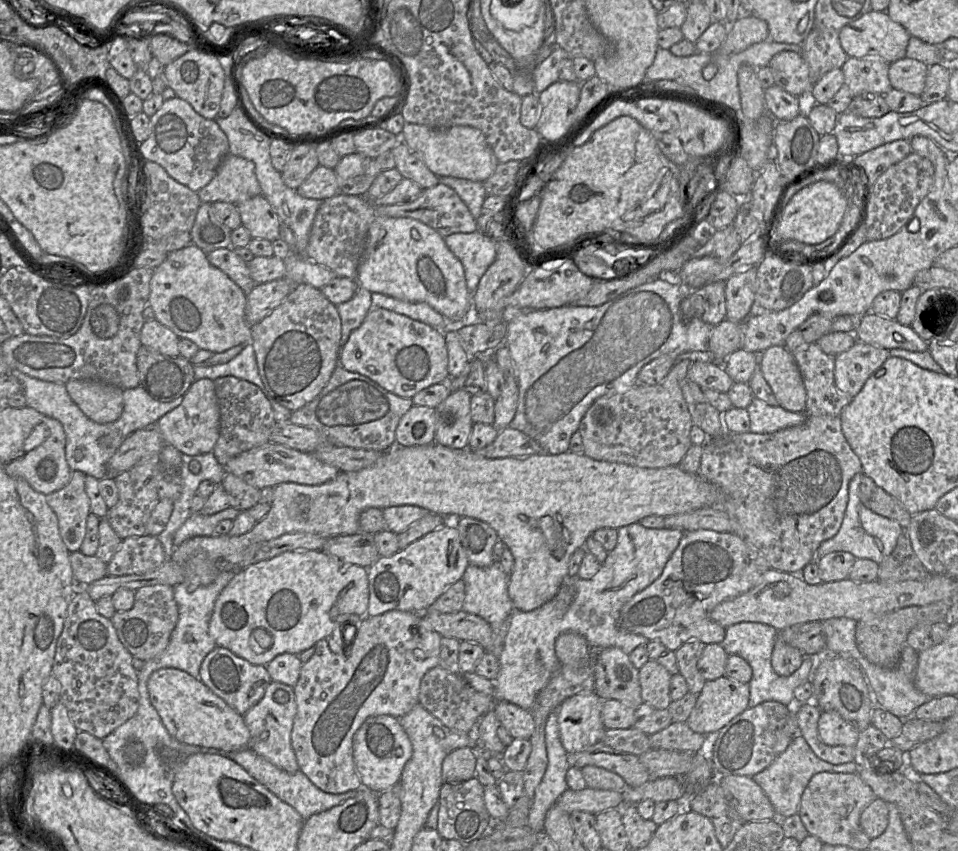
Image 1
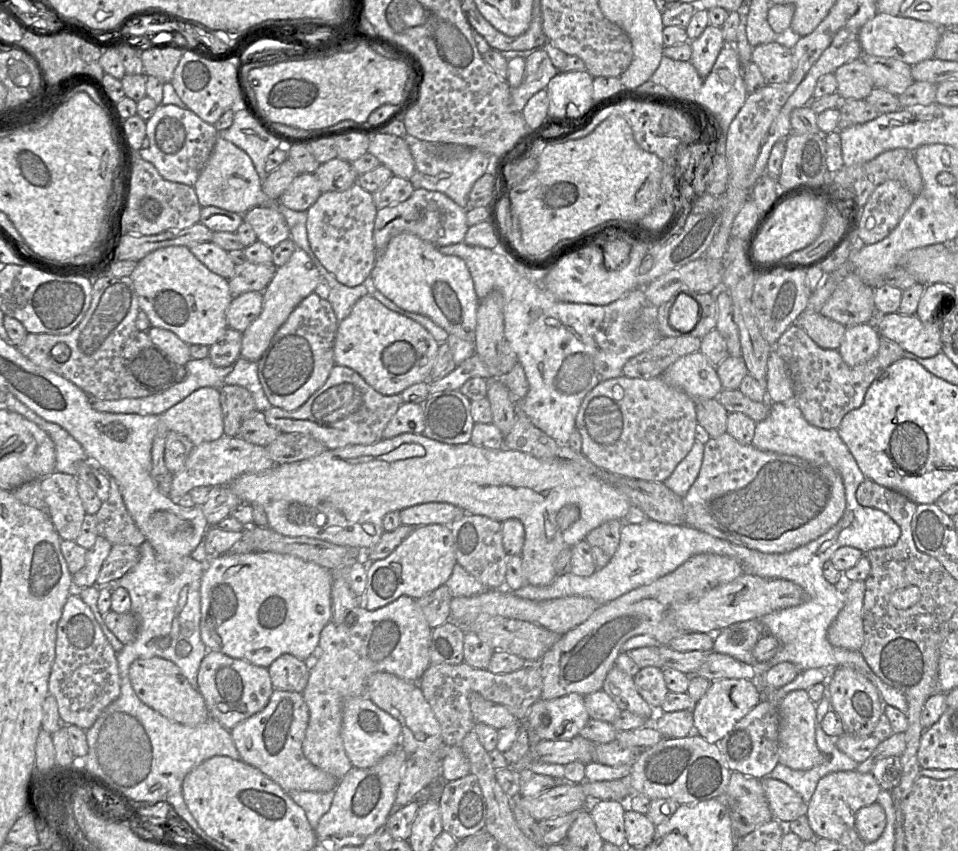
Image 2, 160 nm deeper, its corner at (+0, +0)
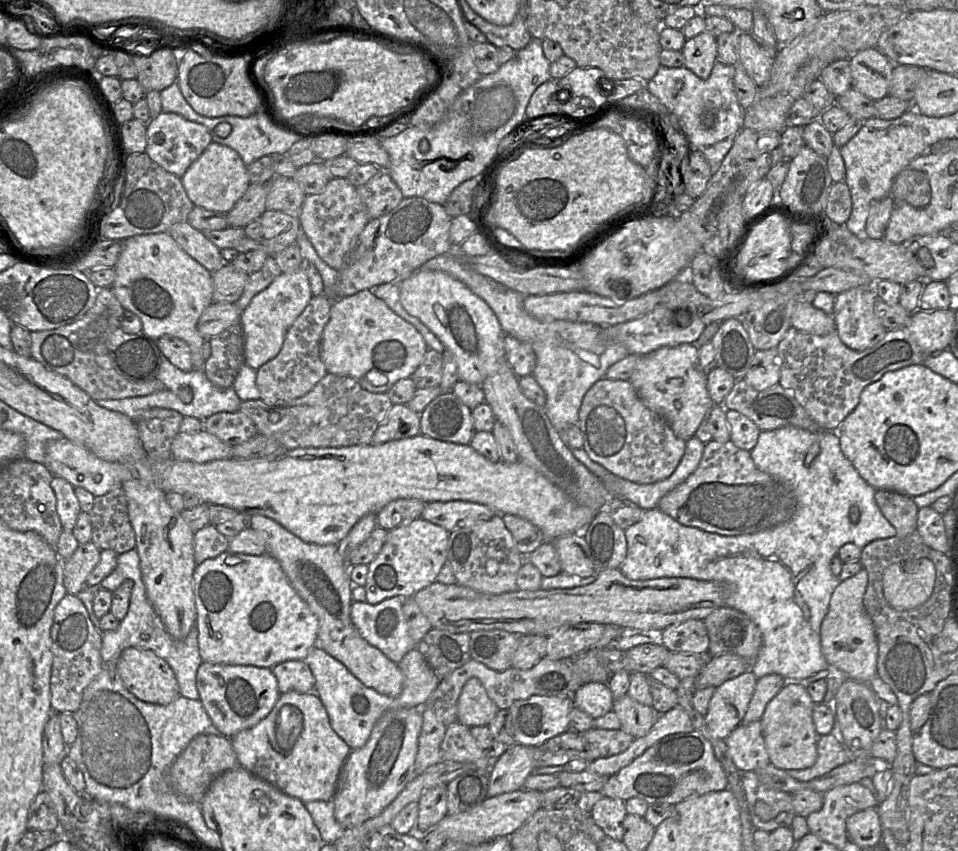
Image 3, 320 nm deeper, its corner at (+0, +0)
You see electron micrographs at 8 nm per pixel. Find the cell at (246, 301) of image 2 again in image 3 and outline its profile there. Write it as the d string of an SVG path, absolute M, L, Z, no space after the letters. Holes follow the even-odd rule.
M212 302L200 316L197 329L210 339L240 321L242 311L235 303Z

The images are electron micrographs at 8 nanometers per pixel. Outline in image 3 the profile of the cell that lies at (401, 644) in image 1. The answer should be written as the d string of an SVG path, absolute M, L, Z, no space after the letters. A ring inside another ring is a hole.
M393 596L379 604L371 605L364 602L353 601L350 608L350 616L353 624L363 639L370 645L379 649L388 659L398 664L407 652L417 648L416 643L409 634L402 606L405 597Z

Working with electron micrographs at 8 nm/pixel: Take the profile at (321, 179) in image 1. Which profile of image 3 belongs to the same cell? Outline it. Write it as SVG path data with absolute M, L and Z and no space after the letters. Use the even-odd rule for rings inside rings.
M275 176L268 182L266 210L299 216L306 194L292 178Z

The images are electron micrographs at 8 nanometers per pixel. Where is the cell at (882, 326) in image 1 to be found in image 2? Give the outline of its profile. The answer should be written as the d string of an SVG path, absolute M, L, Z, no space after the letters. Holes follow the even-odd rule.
M895 312L878 315L868 324L872 324L881 337L897 342L921 358L930 358L942 351L942 320L925 323L916 314Z

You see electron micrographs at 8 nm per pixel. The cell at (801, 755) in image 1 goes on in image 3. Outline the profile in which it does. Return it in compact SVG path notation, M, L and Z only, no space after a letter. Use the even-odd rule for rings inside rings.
M832 734L818 735L817 754L817 760L812 767L806 769L786 770L786 772L792 778L798 781L805 782L823 776L824 774L832 771L834 768L850 761L849 757L841 747L840 743Z

